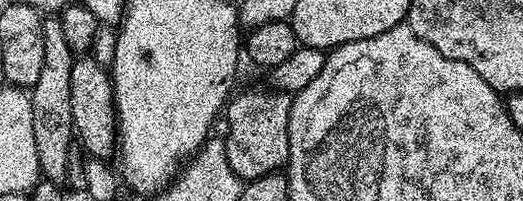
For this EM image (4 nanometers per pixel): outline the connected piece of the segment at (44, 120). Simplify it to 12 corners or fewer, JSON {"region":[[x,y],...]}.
{"region":[[58,16],[43,18],[45,64],[30,87],[42,177],[68,181],[76,55]]}

